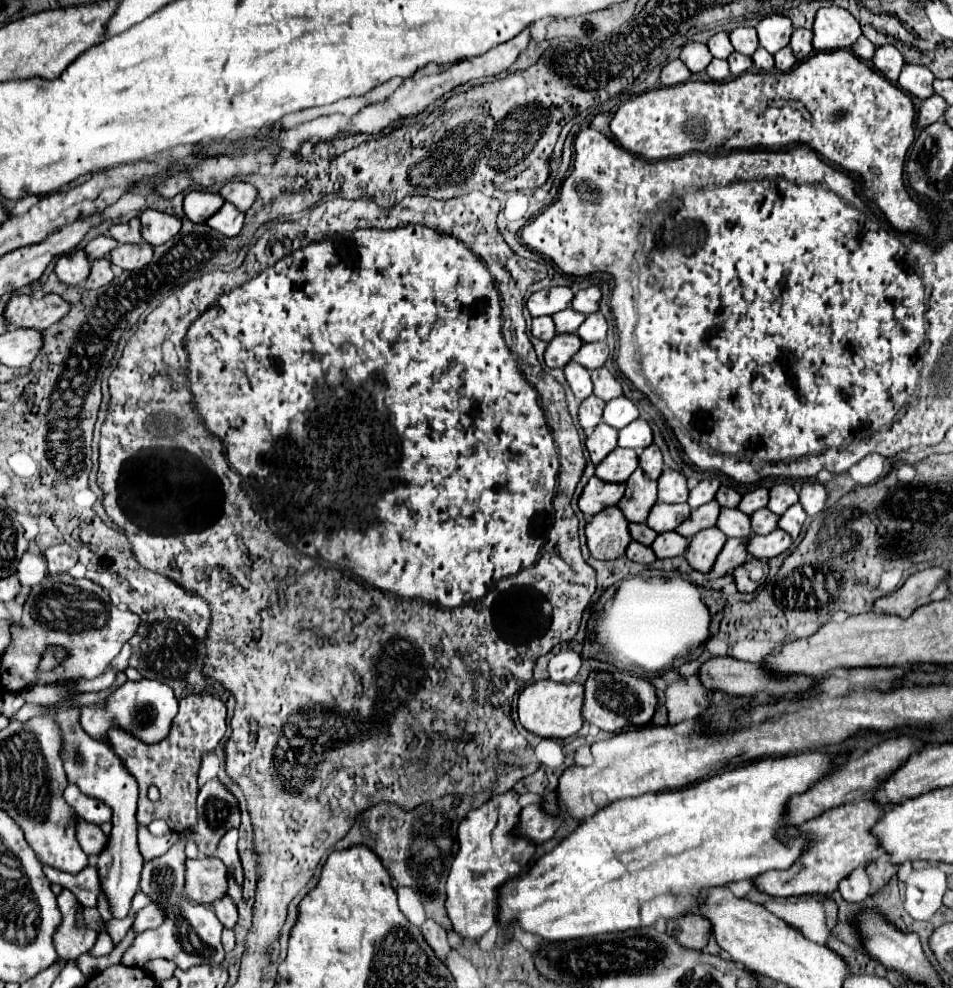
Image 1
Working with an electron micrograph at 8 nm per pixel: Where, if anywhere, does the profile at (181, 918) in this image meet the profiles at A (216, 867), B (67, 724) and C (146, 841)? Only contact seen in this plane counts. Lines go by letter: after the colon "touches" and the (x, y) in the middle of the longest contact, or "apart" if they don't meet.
A: touches (184, 886)
B: touches (139, 876)
C: touches (164, 852)

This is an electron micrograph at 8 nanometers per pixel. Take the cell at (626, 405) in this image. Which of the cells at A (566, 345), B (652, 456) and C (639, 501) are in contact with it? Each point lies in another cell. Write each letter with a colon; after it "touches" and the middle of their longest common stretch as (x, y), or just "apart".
A: apart
B: apart
C: apart

